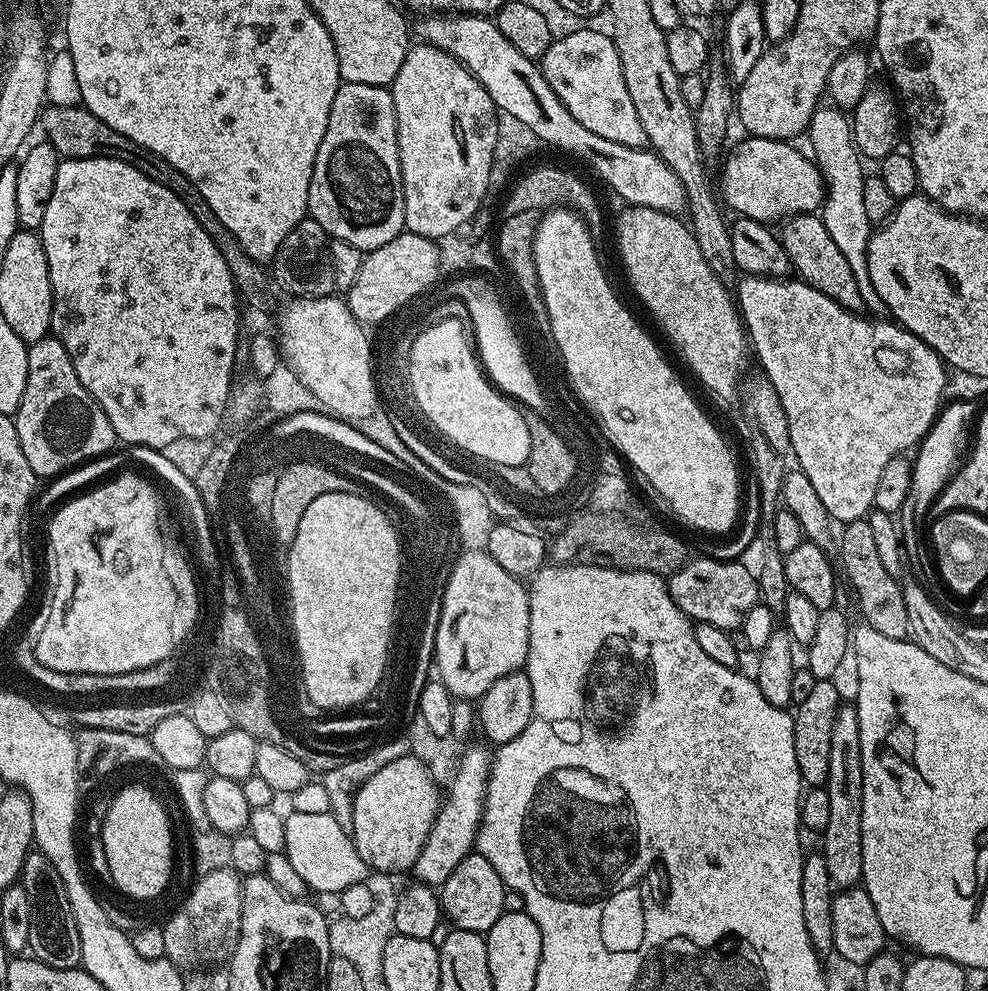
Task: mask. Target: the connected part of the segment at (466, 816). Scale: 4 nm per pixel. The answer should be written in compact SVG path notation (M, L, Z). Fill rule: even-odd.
M483 743L480 744L474 745L473 748L465 747L461 751L460 765L456 767L452 783L447 785L440 812L422 846L422 854L418 854L414 866L410 869L411 875L416 875L413 877L421 884L433 886L444 884L446 878L454 874L458 862L462 862L462 858L473 855L480 820L484 816L484 799L493 758L493 753Z

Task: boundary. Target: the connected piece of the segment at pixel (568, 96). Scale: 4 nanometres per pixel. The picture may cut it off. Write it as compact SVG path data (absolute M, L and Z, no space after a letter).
M583 26L574 34L553 39L538 63L540 73L550 82L550 90L558 94L562 106L566 106L586 130L598 134L598 138L610 138L610 142L622 142L622 146L631 148L643 148L649 143L626 88L618 50L607 31Z

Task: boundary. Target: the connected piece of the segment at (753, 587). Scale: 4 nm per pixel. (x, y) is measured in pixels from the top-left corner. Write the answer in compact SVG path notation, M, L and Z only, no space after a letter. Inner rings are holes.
M689 559L672 576L667 577L668 593L678 606L696 624L719 628L739 628L750 610L761 599L760 588L753 575L739 560Z

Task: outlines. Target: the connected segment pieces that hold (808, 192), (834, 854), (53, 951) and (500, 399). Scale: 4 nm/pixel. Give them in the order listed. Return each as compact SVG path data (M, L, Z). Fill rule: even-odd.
M746 136L743 139L729 152L722 168L718 188L726 206L728 204L737 215L772 224L790 216L815 213L823 205L826 187L820 169L806 154L805 157L794 148L793 143L761 136Z
M852 702L841 703L838 714L834 718L834 731L830 734L830 774L826 787L830 794L830 818L826 821L826 830L822 833L822 840L824 840L822 851L826 858L826 870L830 870L833 885L837 889L843 890L859 885L864 878L862 874L862 738L858 738L858 714L856 713L856 705Z
M39 850L29 851L20 871L19 883L30 898L30 938L28 948L35 959L55 968L81 967L82 942L78 938L78 922L74 922L74 910L70 910L70 898L62 882L62 874L54 870L54 862Z
M446 318L437 325L421 327L406 359L412 399L416 400L428 424L432 423L462 451L480 460L489 460L489 465L527 465L530 430L526 430L520 408L489 380L462 322Z

